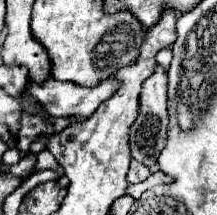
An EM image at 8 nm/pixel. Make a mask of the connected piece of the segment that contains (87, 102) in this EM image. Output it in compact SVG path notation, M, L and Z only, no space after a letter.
M54 78L44 80L42 84L28 80L28 96L40 104L50 116L92 116L98 104L108 100L114 94L114 78L106 78L98 88L78 88L70 82L58 82Z

